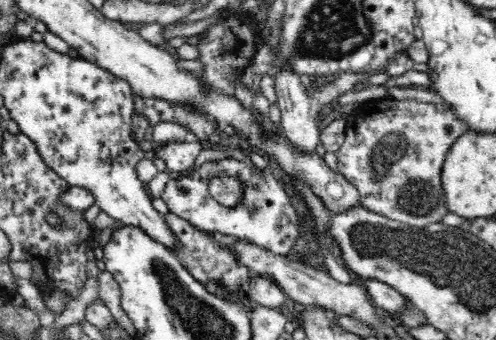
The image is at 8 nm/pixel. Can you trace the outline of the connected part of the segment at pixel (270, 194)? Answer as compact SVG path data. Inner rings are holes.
M233 158L211 163L203 163L190 176L170 179L160 196L167 204L168 211L187 220L197 230L209 233L221 233L230 238L249 241L282 256L291 256L299 247L299 215L291 205L289 195L283 185L275 179L269 169L264 174L257 174L245 163ZM240 173L245 176L246 191L250 193L249 201L242 206L228 208L211 197L209 181L215 174Z

